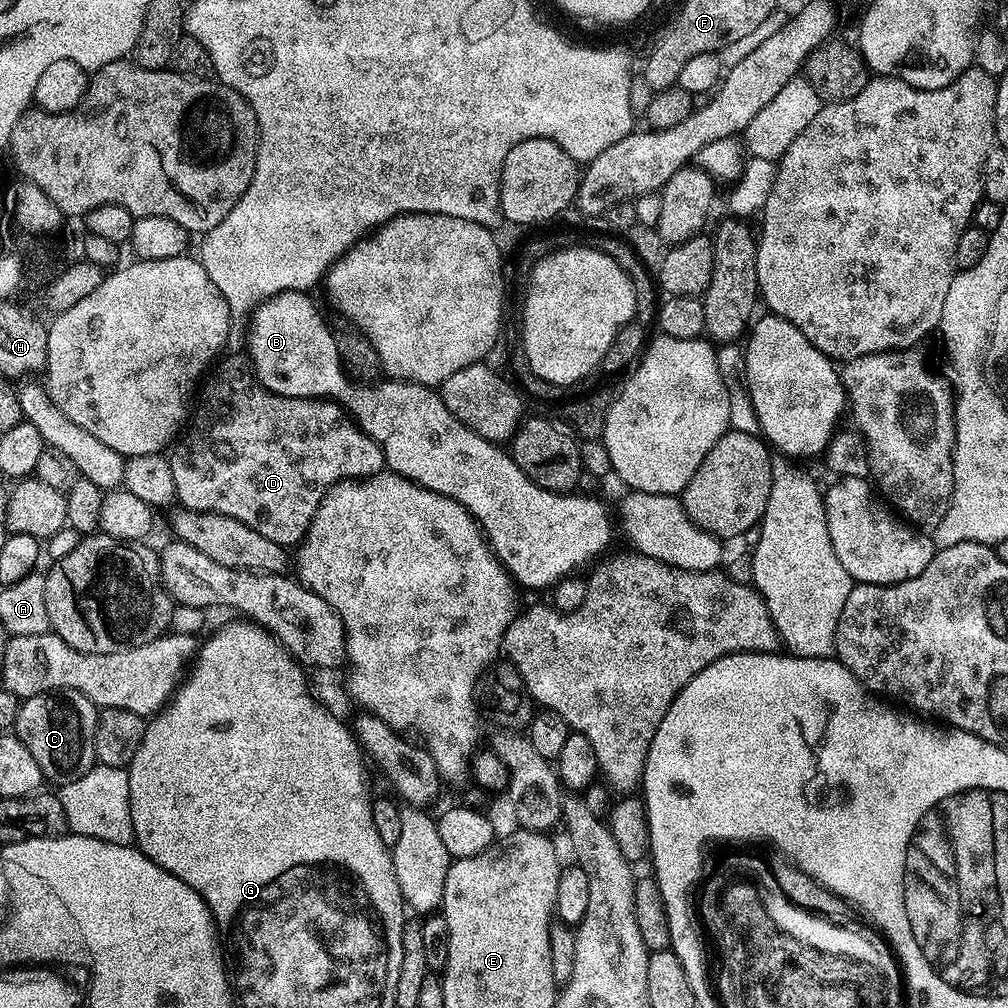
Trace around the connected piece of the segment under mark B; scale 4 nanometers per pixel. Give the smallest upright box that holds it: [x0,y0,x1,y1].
[246,291,610,589]

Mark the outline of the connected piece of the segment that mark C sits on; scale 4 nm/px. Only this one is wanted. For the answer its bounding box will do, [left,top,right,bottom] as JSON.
[14,692,97,785]

